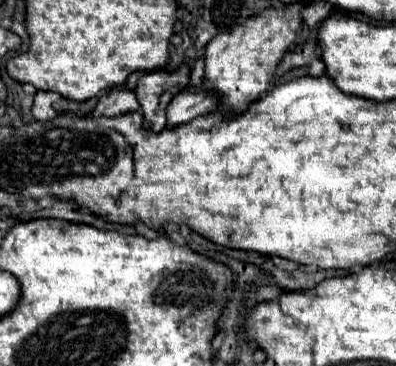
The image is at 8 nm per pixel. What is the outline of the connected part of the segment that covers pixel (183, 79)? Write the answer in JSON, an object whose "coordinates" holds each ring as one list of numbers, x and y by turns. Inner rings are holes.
{"coordinates":[[183,65,179,71,167,73,167,71,153,71,139,79,135,87,135,97,141,105,143,115,143,129,151,129,155,133,165,129,165,107,167,101,179,89,185,89,189,85,189,73,191,69]]}

